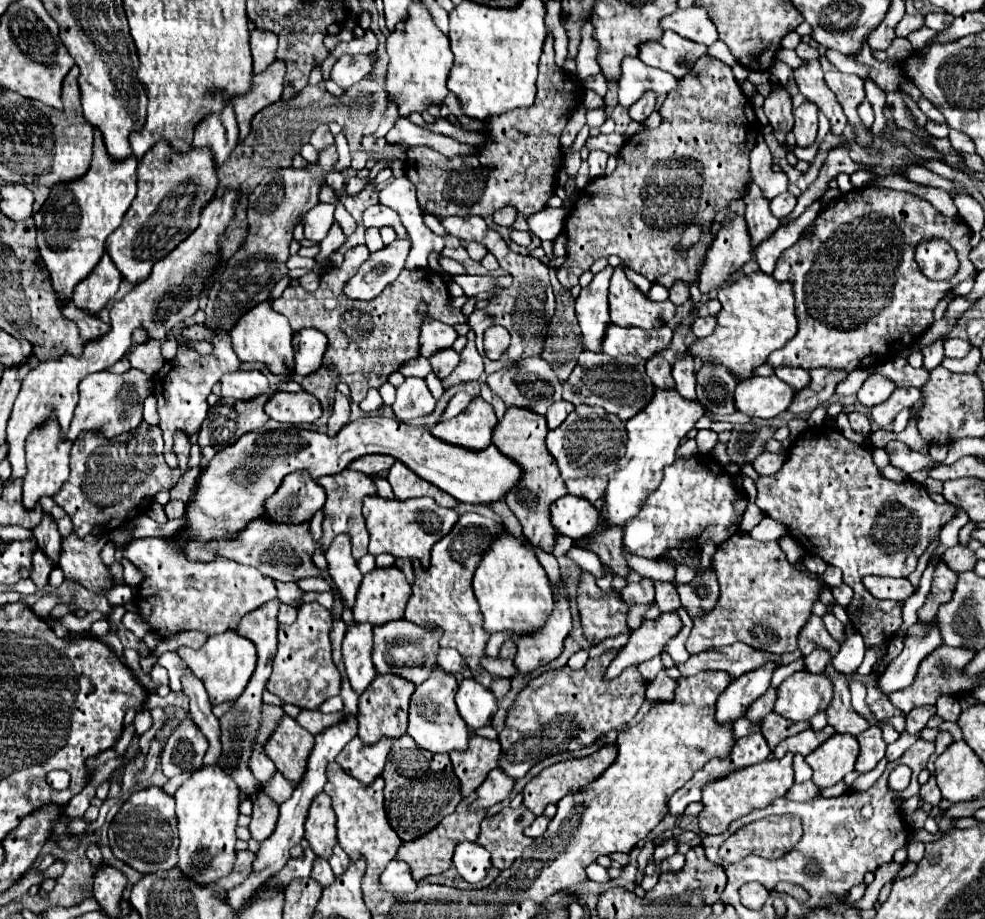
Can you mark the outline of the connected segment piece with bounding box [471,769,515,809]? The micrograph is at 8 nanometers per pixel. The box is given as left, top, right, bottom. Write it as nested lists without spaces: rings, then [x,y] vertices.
[[[493,769],[489,773],[489,777],[485,779],[485,783],[477,789],[479,797],[475,803],[471,803],[471,809],[487,809],[495,803],[509,799],[513,785],[515,785],[515,779],[507,777],[507,773],[503,773],[503,769]]]

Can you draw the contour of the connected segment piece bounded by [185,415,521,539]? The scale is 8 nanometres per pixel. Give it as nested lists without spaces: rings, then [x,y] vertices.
[[[381,415],[375,417],[365,417],[365,419],[357,419],[351,421],[349,425],[345,425],[335,437],[327,437],[323,433],[315,433],[315,431],[305,431],[305,429],[277,429],[277,431],[267,431],[267,433],[245,433],[235,445],[225,447],[221,453],[217,453],[211,461],[209,461],[209,469],[199,477],[199,483],[193,489],[193,497],[191,503],[187,507],[187,515],[185,521],[189,523],[187,529],[187,537],[199,535],[201,539],[211,539],[211,537],[223,537],[223,535],[235,535],[239,533],[247,523],[255,521],[257,517],[263,515],[263,503],[267,497],[271,497],[281,481],[285,479],[285,475],[295,473],[295,471],[309,471],[313,479],[319,479],[323,475],[333,475],[333,473],[341,473],[343,469],[349,467],[351,461],[363,457],[363,455],[389,455],[401,463],[405,463],[413,473],[417,473],[421,479],[433,483],[435,487],[439,487],[441,491],[449,493],[451,497],[455,497],[461,503],[473,503],[473,505],[483,505],[483,503],[493,503],[493,501],[501,501],[503,495],[513,489],[521,477],[521,467],[511,461],[509,457],[505,457],[503,453],[497,451],[495,445],[489,445],[483,451],[469,451],[457,445],[449,445],[445,441],[435,439],[425,427],[413,427],[413,425],[405,425],[399,423],[395,419],[387,419]]]

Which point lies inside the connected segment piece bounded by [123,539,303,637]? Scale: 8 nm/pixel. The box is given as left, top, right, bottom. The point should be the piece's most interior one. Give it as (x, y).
(209, 597)

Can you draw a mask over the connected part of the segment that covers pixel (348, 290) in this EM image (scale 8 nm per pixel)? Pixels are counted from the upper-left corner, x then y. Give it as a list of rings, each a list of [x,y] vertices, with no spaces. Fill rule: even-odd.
[[[397,239],[393,245],[371,253],[371,257],[359,267],[359,271],[345,285],[345,295],[351,299],[373,299],[389,283],[393,283],[405,267],[407,253],[411,249],[409,239]]]

